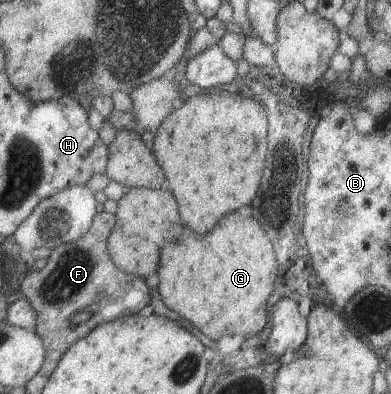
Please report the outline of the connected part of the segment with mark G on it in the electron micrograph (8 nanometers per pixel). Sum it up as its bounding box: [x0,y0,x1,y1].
[108,188,277,342]

